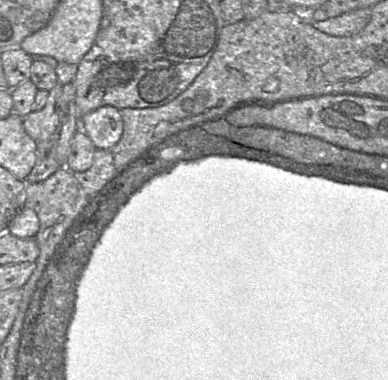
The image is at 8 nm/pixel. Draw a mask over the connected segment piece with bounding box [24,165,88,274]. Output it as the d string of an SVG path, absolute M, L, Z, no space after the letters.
M66 165L58 168L43 181L26 183L26 200L24 206L33 209L39 218L39 229L32 238L39 248L39 256L34 263L35 267L41 268L40 274L55 245L85 206L87 200L88 194Z

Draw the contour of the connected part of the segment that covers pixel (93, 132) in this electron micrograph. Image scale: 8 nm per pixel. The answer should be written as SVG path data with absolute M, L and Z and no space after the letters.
M104 105L80 118L80 128L96 148L111 149L123 133L123 119L118 108Z

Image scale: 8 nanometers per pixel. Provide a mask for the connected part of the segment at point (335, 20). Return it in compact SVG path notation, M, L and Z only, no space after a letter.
M361 8L323 21L315 21L308 16L308 21L313 27L328 35L351 36L363 30L370 20L371 12L371 8Z

